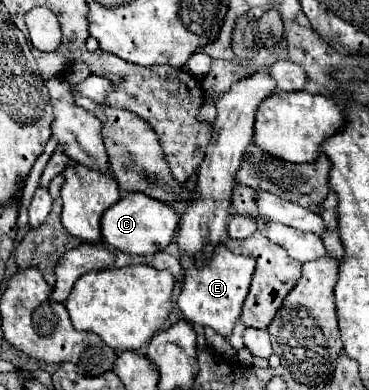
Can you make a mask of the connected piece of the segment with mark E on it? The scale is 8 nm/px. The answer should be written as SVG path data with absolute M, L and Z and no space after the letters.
M218 244L210 258L198 260L192 256L180 256L180 264L184 268L184 284L182 292L176 300L180 312L186 320L196 322L200 326L214 328L224 338L232 334L234 324L240 320L242 304L246 300L254 264L256 260L250 256L236 256L230 250L226 250L224 244Z

